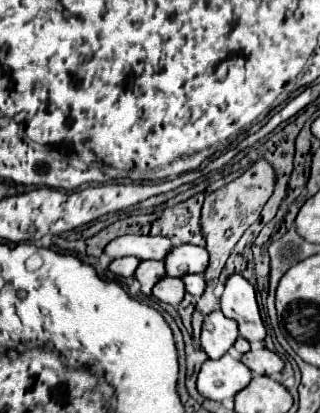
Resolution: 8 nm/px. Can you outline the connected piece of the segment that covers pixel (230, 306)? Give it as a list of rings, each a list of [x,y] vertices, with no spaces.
[[[232,275],[226,281],[220,307],[226,317],[238,321],[242,337],[249,342],[264,340],[266,327],[260,317],[254,287],[242,275]]]

